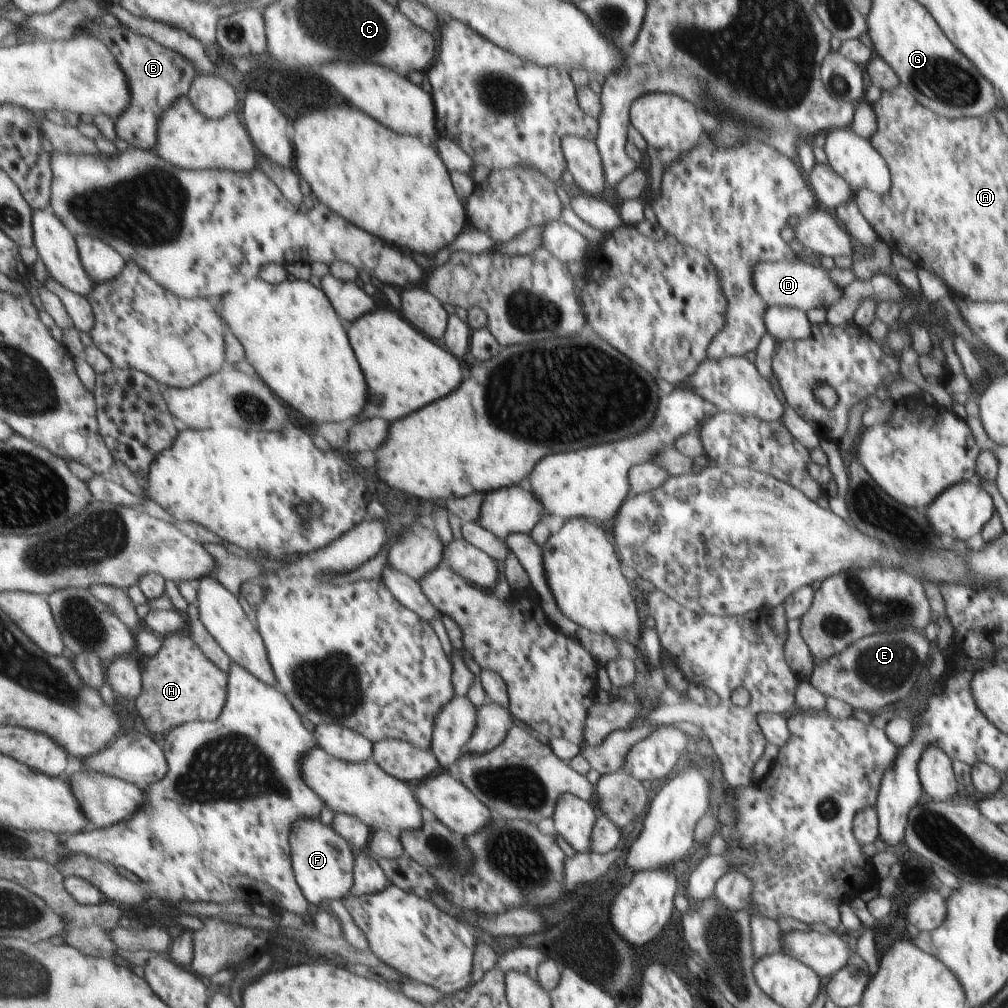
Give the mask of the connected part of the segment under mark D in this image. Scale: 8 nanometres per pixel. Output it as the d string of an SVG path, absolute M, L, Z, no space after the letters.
M797 259L757 264L754 269L753 285L756 286L761 300L765 300L767 307L794 307L803 313L819 307L827 310L839 302L844 294L844 289L833 280L832 274L823 266L810 266L807 262Z

